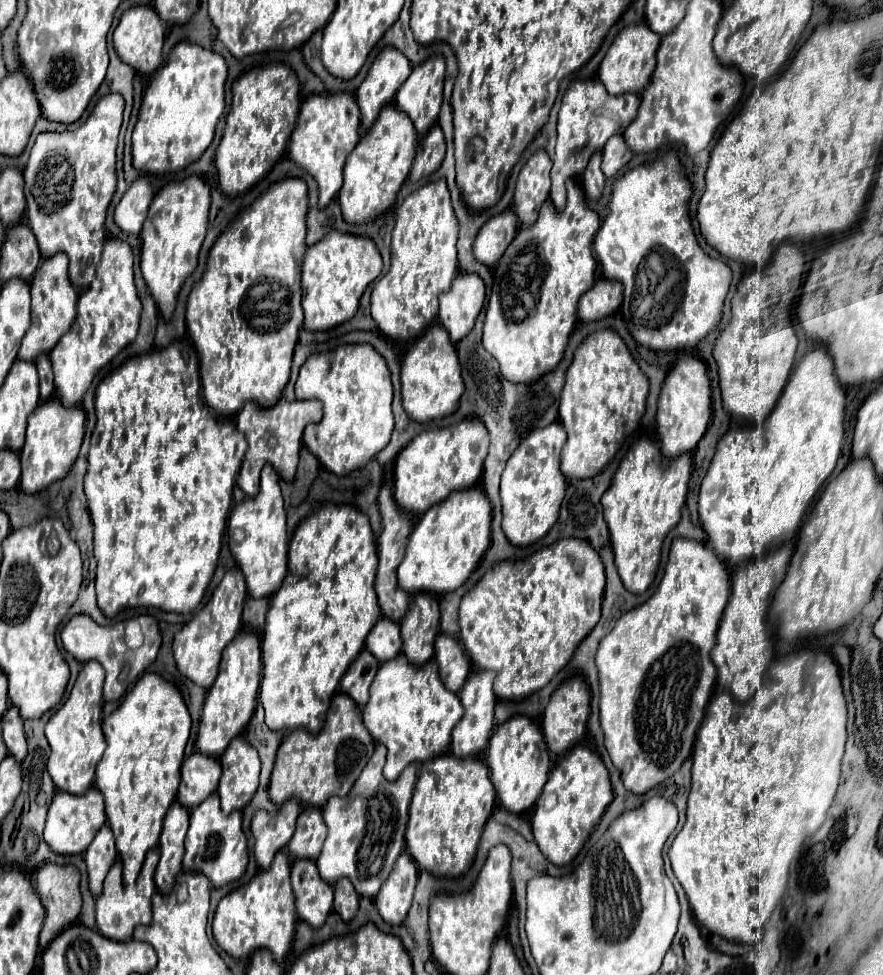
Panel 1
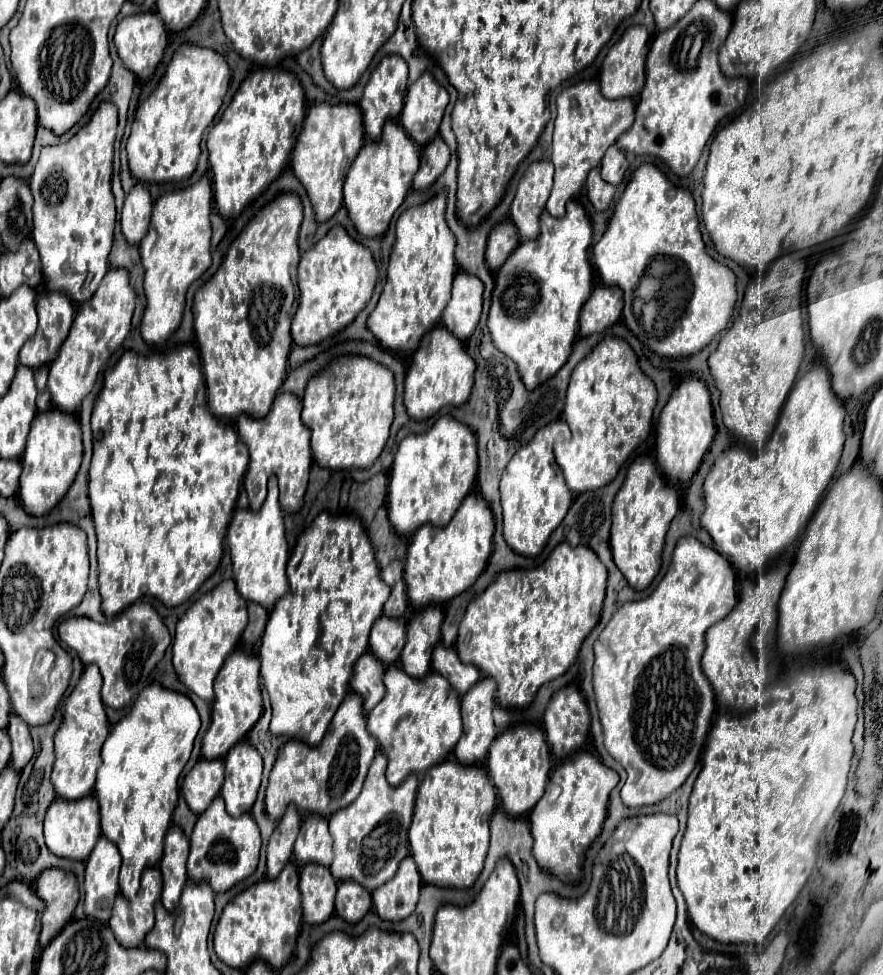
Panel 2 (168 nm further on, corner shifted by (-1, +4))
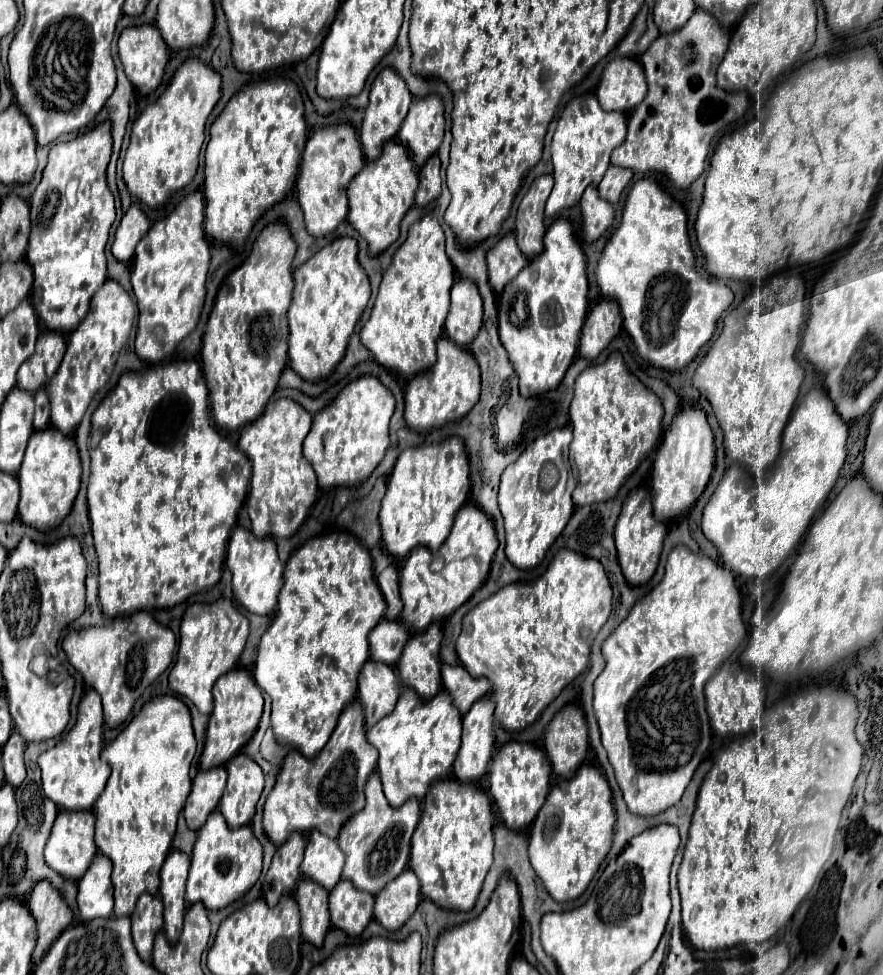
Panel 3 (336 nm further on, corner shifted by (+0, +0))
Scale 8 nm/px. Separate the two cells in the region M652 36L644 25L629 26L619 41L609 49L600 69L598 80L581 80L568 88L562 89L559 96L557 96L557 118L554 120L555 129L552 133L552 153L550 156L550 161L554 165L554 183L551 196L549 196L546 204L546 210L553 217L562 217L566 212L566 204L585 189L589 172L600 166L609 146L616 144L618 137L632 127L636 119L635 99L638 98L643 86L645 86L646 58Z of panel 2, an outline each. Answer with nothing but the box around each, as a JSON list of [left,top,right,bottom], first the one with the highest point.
[[598,25,652,100],[546,80,636,218]]

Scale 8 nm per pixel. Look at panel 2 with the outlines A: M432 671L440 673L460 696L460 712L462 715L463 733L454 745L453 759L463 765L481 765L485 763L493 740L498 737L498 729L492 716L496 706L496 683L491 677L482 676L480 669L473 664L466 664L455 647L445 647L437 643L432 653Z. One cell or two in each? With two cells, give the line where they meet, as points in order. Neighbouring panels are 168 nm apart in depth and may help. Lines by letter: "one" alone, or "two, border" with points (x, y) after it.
A: two, border (482, 676), (471, 688), (460, 697)

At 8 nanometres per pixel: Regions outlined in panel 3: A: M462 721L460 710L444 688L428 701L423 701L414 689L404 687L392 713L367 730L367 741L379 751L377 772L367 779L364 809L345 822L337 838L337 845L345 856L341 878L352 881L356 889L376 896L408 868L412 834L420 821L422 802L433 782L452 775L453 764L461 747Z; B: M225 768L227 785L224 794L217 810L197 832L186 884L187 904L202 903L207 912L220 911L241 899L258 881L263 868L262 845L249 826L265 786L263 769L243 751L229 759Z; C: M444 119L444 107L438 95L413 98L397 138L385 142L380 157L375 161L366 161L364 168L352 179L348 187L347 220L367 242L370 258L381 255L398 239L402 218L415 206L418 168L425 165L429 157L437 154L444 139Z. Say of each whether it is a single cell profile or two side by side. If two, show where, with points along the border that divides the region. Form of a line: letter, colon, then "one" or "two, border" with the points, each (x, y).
A: two, border (377, 772), (382, 783), (382, 792), (390, 805), (397, 807), (412, 797), (421, 803)
B: two, border (217, 810), (225, 822), (233, 829), (248, 825)
C: two, border (396, 138), (407, 153), (417, 168)

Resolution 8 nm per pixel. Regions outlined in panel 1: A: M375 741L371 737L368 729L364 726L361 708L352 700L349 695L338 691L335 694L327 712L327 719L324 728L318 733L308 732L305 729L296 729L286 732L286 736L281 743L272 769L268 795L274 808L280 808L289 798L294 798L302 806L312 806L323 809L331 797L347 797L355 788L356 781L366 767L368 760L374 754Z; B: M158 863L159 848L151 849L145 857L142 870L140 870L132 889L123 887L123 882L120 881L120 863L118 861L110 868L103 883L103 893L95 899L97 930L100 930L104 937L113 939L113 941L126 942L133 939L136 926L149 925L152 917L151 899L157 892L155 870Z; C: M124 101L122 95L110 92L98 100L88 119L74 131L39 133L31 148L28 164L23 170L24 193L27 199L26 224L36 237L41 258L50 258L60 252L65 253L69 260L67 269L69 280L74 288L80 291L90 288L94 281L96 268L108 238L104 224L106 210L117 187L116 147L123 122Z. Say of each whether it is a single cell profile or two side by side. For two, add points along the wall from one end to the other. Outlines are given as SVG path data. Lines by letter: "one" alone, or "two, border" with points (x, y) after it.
A: one
B: one
C: one

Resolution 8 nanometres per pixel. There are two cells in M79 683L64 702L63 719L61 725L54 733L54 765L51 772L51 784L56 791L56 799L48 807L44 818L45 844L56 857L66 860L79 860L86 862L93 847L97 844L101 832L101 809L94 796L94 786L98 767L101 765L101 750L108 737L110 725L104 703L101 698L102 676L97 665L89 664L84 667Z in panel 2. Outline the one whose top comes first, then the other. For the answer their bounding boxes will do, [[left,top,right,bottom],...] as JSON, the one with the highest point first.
[[50,664,110,800],[45,794,101,862]]

